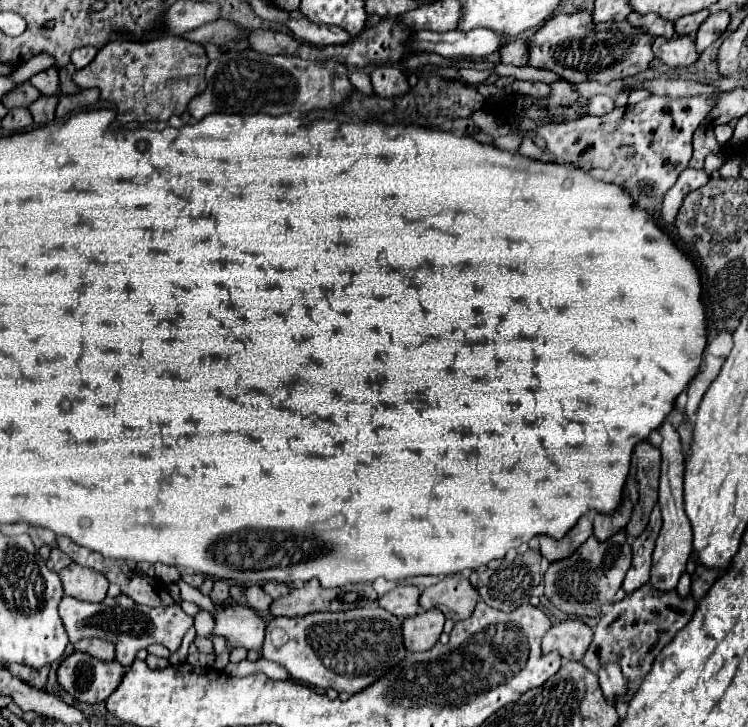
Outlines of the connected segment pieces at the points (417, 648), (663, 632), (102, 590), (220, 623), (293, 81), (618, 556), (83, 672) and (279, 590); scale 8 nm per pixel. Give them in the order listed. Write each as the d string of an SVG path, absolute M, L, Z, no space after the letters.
M428 610L418 612L412 618L406 618L402 622L402 638L408 652L422 652L434 646L442 634L444 626L444 614L440 610Z
M644 584L640 590L624 596L624 600L612 604L610 612L604 614L594 630L594 640L588 652L582 658L582 664L596 672L604 662L614 660L622 666L622 674L626 680L642 680L650 668L654 658L662 652L662 648L674 638L674 634L686 626L696 610L696 602L692 596L682 600L674 590L658 592L650 584Z
M70 564L60 572L64 594L86 602L102 602L108 592L108 580L104 574L90 570L86 566Z
M230 598L224 604L216 604L214 622L212 636L222 636L226 640L226 652L232 652L234 648L262 648L266 624L254 608Z
M246 48L244 52L240 50L228 50L224 52L220 58L210 60L208 68L206 68L206 90L198 96L192 98L192 102L188 104L188 112L192 118L202 120L204 116L212 114L212 112L226 112L226 114L290 114L290 112L310 112L316 108L326 108L332 110L336 104L342 104L350 90L352 84L348 82L348 68L342 62L336 60L326 60L326 62L310 62L310 60L302 60L302 58L294 58L294 56L268 56L268 54L260 54L256 50Z
M620 530L606 542L598 542L590 536L572 556L552 562L544 574L546 598L560 608L562 612L578 618L596 618L600 616L600 608L610 604L632 562L632 548L628 544L626 532Z
M74 652L58 668L58 684L80 702L104 702L122 682L126 668L116 662L98 660L86 652Z
M266 582L262 586L272 598L280 598L280 596L286 596L288 594L288 586L286 584L278 584L278 582Z

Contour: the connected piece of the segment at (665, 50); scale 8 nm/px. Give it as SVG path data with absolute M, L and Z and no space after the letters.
M674 34L674 38L656 38L654 42L654 54L668 64L670 68L676 66L690 66L692 62L698 60L698 52L694 46L694 38L692 36L678 36Z

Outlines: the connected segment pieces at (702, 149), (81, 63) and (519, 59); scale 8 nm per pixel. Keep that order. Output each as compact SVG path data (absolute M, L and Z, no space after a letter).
M702 124L696 132L694 132L694 154L690 160L690 168L702 168L704 166L704 158L710 152L718 152L720 144L714 138L714 130L710 124Z
M84 46L84 48L78 48L78 50L74 50L74 54L72 54L72 62L74 62L74 66L80 70L80 68L84 68L84 66L88 66L92 60L94 60L94 56L96 56L96 48L94 46Z
M510 40L502 50L502 64L514 64L514 66L526 66L528 64L528 44L524 40Z

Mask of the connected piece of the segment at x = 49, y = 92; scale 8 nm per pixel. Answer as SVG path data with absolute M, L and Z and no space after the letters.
M48 68L48 70L32 76L32 78L30 78L30 84L32 84L34 88L38 88L42 96L54 96L54 94L58 94L58 88L60 88L58 70L56 70L56 68Z

